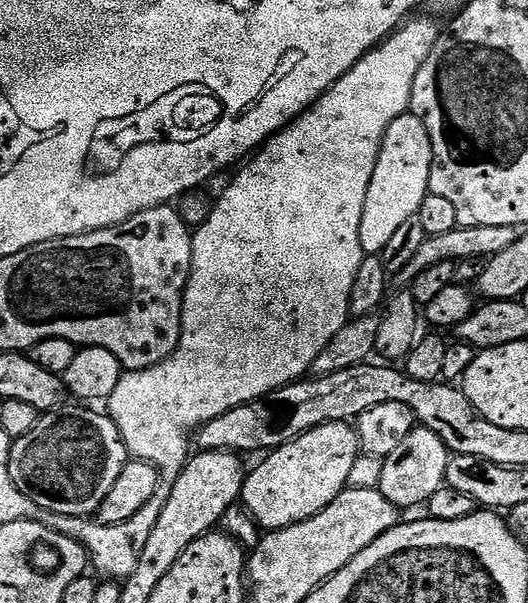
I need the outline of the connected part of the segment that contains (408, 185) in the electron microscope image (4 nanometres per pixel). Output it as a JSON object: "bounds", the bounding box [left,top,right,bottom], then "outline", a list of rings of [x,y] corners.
{"bounds":[360,111,432,254],"outline":[[[408,111],[388,126],[380,146],[380,158],[376,158],[376,170],[372,170],[372,182],[364,202],[364,214],[360,218],[360,246],[363,253],[380,254],[396,230],[418,214],[420,202],[430,191],[432,170],[432,142],[424,122]]]}

